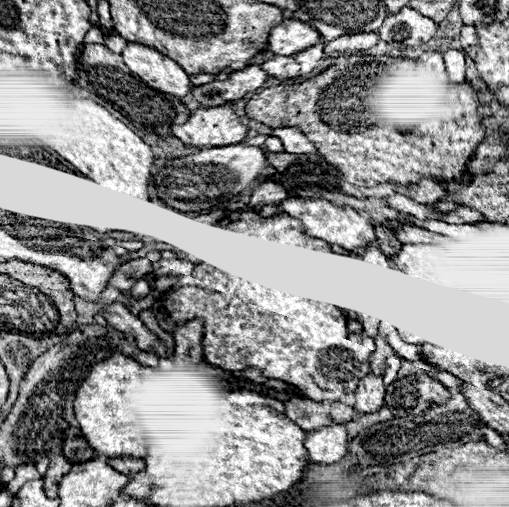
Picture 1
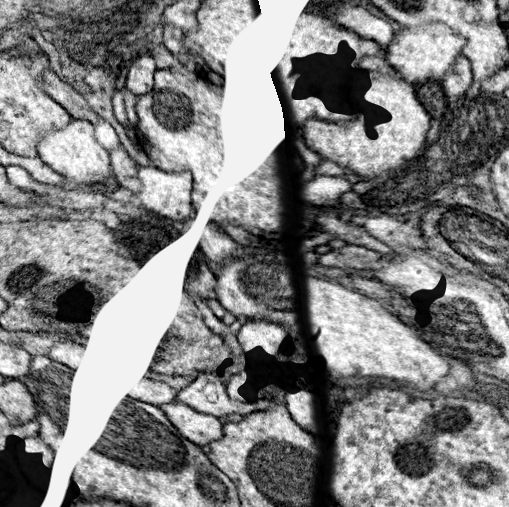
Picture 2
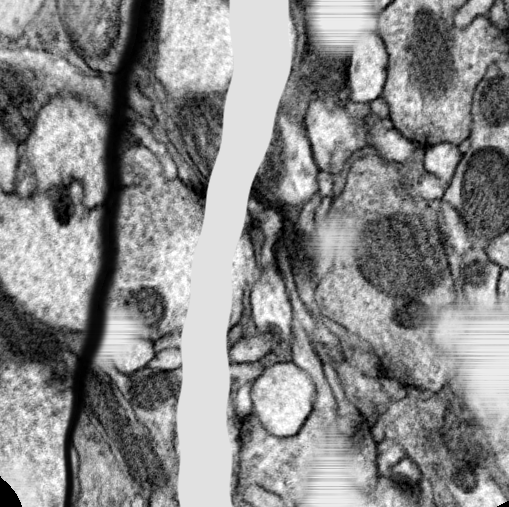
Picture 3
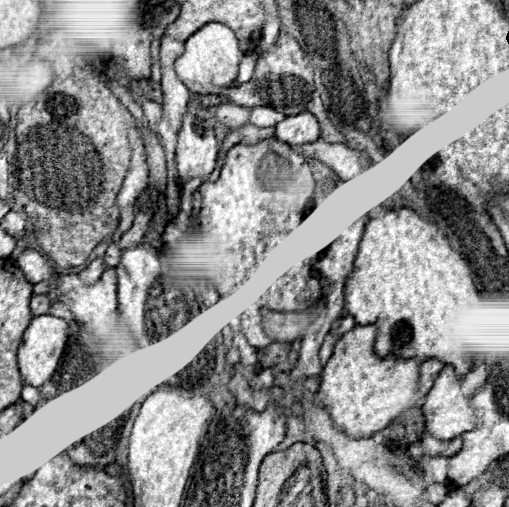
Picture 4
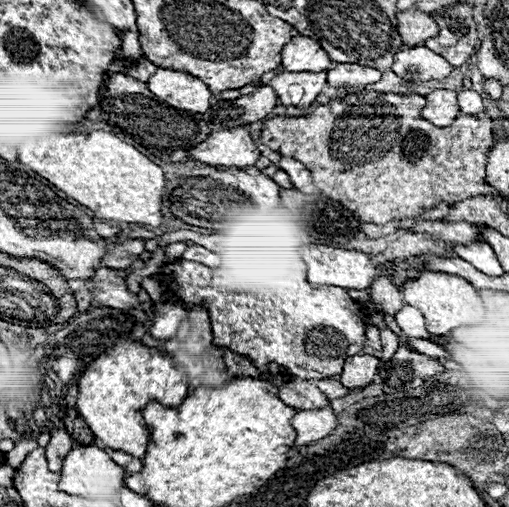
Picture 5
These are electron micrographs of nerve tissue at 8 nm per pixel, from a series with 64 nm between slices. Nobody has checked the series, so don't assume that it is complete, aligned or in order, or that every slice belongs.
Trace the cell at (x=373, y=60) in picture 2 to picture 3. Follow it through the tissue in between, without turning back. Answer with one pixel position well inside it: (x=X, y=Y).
(x=26, y=187)

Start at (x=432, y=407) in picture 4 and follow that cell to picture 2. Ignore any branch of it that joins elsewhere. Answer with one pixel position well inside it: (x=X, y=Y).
(x=427, y=49)

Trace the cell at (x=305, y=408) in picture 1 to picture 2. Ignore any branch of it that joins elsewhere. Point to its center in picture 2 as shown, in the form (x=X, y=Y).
(x=174, y=39)

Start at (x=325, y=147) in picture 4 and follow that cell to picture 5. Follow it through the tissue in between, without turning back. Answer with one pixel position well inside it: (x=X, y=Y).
(x=314, y=425)

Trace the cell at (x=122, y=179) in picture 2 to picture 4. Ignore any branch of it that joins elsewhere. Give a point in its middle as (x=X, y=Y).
(x=235, y=115)

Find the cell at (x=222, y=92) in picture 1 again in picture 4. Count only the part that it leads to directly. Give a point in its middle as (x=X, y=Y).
(x=34, y=267)

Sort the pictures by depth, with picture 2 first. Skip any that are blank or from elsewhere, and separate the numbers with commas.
2, 5, 1, 3, 4

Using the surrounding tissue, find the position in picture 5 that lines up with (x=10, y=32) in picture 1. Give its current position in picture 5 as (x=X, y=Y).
(x=29, y=60)

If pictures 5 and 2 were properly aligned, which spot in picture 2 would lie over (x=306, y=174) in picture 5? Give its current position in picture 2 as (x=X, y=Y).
(x=199, y=314)

